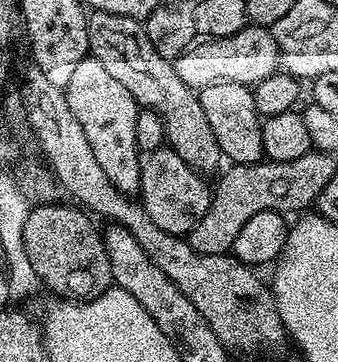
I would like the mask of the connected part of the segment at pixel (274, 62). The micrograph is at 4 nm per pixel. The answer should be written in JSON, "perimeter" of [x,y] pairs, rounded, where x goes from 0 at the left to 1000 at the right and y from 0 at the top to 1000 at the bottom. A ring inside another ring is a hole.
{"perimeter":[[[734,66],[692,97],[583,113],[547,135],[515,174],[538,229],[586,254],[621,232],[716,232],[754,240],[757,229],[787,221],[787,210],[831,191],[834,152],[817,113],[784,75]]]}

